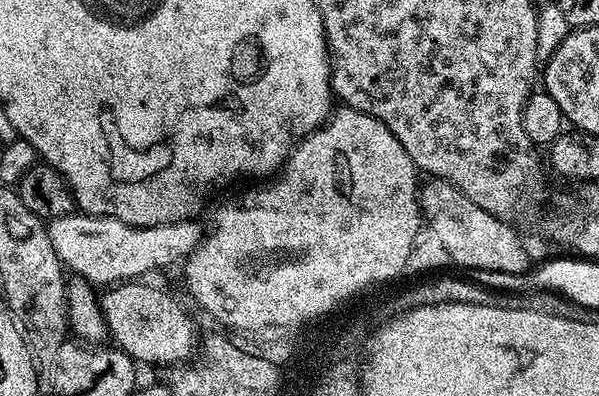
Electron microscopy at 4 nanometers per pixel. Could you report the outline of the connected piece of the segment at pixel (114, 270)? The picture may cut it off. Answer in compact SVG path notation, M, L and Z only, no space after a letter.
M69 215L51 218L46 226L50 243L65 270L73 269L73 274L91 281L93 286L108 287L113 283L141 278L142 273L150 273L187 258L199 247L206 232L205 226L198 222L189 219L140 229L136 225L122 223L116 217Z

